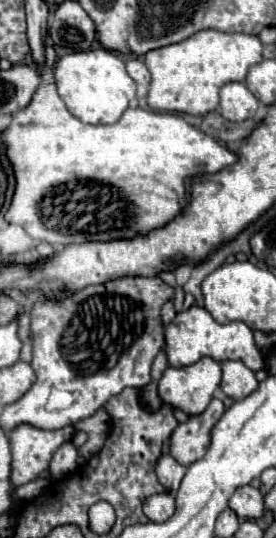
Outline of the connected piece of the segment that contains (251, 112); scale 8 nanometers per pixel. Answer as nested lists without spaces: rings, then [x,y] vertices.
[[[226,83],[220,89],[220,115],[228,121],[244,121],[256,115],[260,103],[244,83]]]

